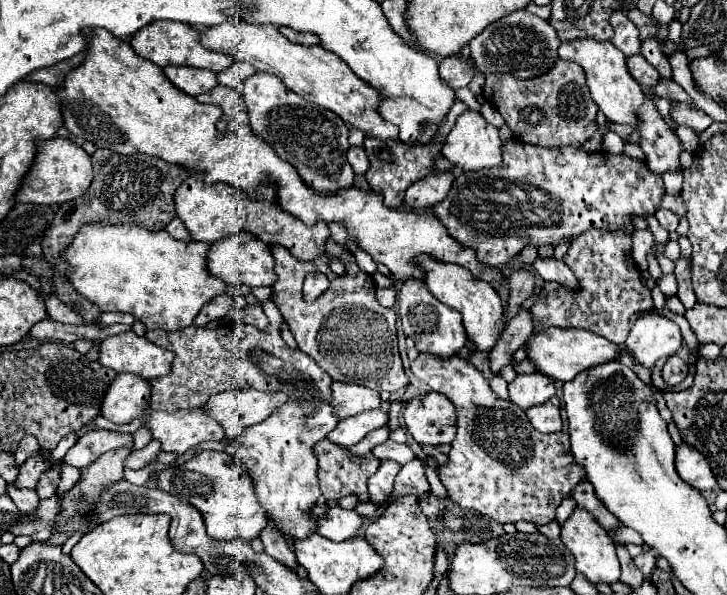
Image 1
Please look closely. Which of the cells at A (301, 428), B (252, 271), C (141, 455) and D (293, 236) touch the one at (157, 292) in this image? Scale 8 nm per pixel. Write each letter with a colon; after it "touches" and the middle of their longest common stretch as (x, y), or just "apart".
A: touches (169, 331)
B: touches (209, 269)
C: apart
D: touches (200, 241)

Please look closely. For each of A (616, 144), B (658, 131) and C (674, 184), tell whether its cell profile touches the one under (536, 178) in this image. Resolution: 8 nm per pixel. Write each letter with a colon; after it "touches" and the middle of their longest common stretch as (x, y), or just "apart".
A: touches (612, 153)
B: touches (651, 169)
C: touches (663, 183)

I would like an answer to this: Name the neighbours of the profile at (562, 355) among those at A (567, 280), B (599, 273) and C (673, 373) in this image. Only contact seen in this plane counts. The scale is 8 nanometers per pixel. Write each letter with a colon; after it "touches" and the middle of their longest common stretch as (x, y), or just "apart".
A: apart
B: touches (581, 328)
C: apart

